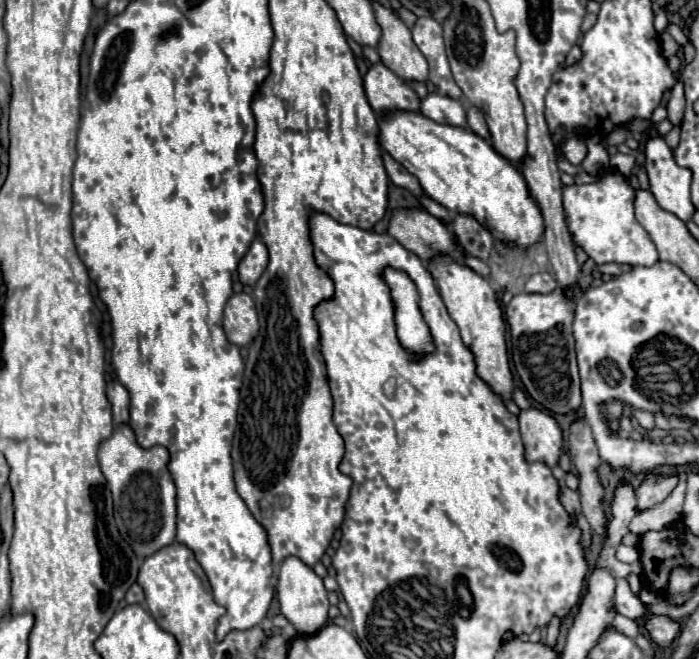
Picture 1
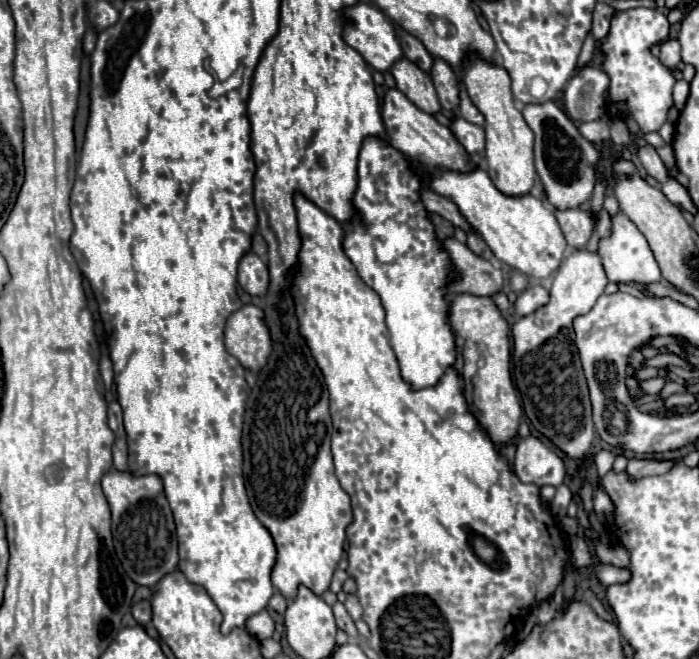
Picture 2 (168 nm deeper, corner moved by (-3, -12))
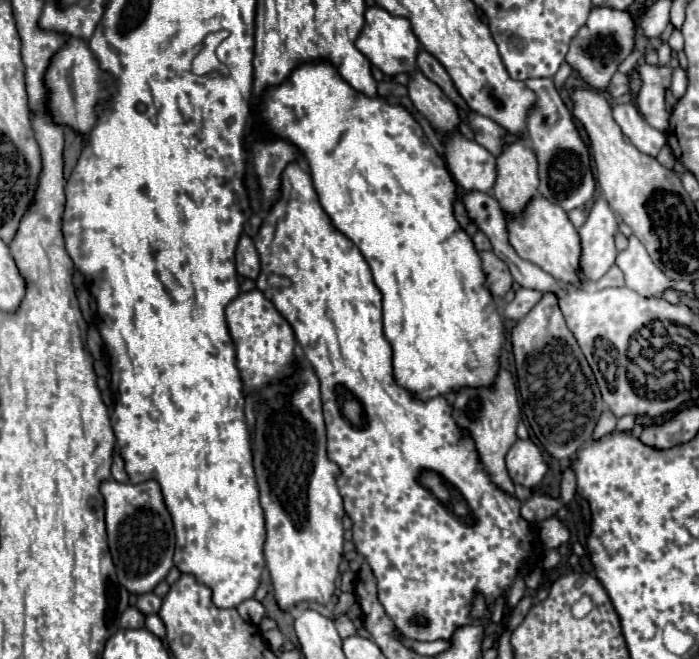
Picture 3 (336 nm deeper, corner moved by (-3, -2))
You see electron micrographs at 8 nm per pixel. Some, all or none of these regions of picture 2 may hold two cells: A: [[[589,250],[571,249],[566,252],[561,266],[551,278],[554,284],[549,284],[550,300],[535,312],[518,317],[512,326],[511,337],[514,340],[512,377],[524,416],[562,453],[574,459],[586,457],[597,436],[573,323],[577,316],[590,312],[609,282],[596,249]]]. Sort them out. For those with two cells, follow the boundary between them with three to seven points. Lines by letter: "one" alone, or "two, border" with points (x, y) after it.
A: one

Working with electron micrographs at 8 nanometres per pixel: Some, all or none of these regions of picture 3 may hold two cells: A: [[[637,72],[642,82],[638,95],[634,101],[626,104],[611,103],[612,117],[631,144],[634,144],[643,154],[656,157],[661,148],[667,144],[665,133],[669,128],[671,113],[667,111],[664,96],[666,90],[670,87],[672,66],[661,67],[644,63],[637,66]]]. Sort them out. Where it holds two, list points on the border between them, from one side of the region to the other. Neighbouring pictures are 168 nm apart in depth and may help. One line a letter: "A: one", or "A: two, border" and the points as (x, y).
A: two, border (634, 101), (641, 115), (655, 129), (659, 129), (664, 133)

